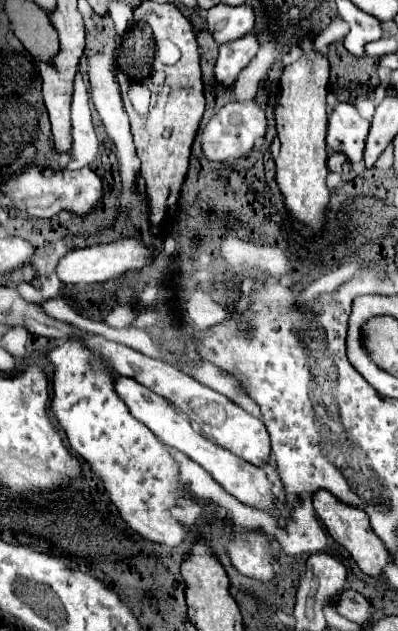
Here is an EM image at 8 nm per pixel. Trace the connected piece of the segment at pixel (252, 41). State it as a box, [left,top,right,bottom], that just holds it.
[214,33,258,89]

